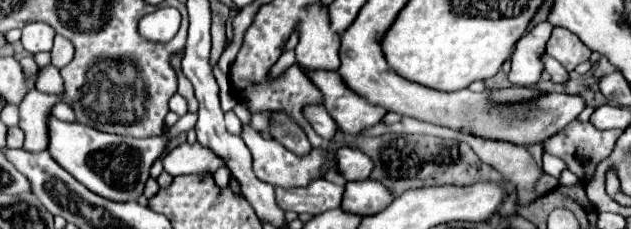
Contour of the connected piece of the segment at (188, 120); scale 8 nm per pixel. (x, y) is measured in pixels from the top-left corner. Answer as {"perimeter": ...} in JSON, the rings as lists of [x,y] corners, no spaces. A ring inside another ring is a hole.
{"perimeter":[[[187,113],[187,115],[183,115],[183,117],[167,131],[167,137],[177,137],[179,133],[187,133],[189,129],[195,127],[195,123],[197,123],[197,115],[195,115],[195,113]]]}

